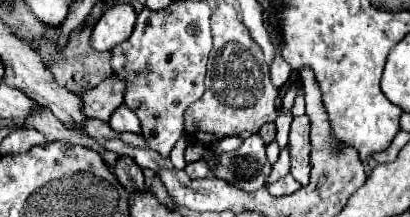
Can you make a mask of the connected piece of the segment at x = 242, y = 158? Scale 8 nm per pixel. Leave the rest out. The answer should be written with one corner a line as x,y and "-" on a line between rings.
251,134
237,150
215,152
215,168
211,170
211,176
245,192
257,192
265,186
271,168
263,138
259,134

